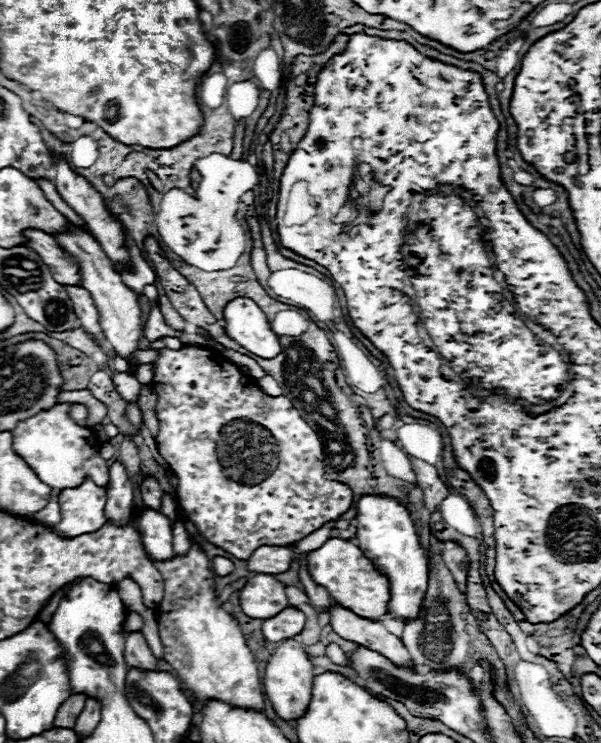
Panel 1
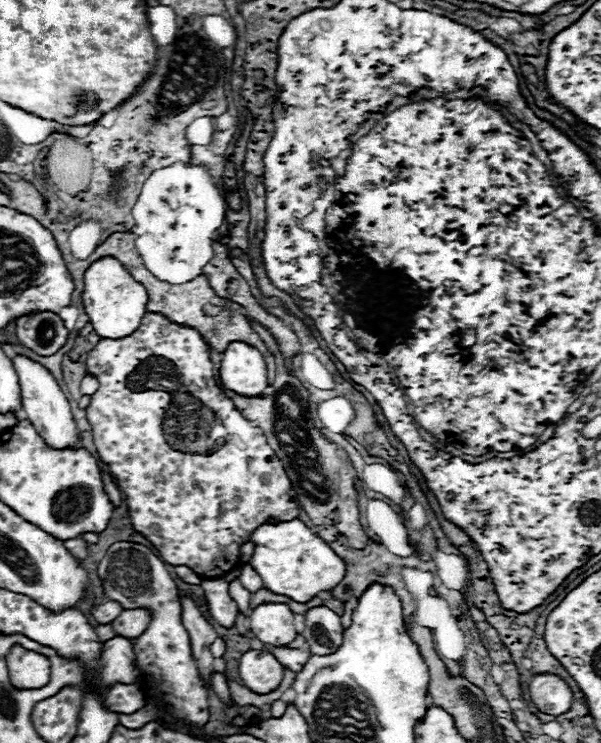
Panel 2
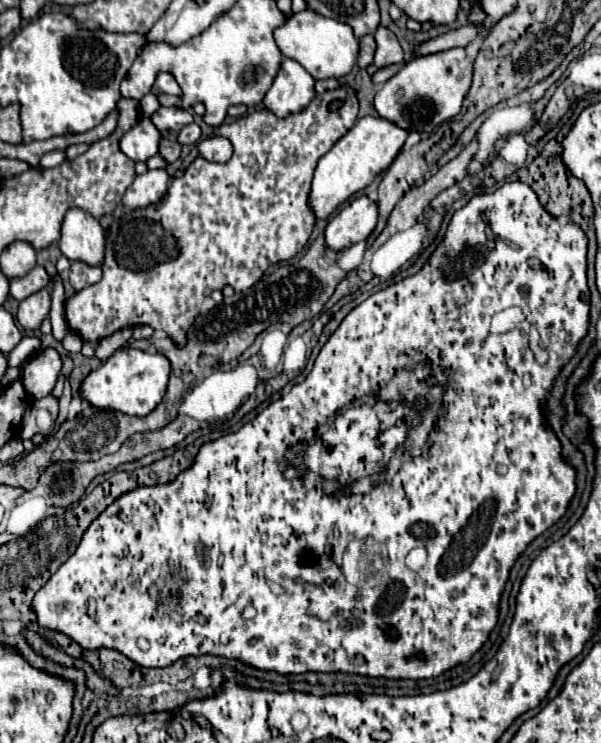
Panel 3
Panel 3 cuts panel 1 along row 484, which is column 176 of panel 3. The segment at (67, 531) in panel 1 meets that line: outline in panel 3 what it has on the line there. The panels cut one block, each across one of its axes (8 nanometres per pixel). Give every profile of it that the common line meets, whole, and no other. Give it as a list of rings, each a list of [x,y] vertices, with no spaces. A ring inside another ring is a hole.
[[[160,72],[154,86],[152,86],[152,94],[172,94],[172,96],[182,96],[182,90],[176,82],[176,78],[170,72]]]

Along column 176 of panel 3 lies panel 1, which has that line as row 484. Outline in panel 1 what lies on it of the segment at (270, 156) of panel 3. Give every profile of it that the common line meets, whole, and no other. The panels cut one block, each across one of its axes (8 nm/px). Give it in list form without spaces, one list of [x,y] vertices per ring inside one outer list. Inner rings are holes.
[[[184,344],[180,350],[162,348],[160,356],[154,362],[154,376],[152,376],[150,386],[158,396],[156,406],[154,406],[158,426],[160,426],[160,430],[158,430],[158,452],[162,454],[162,458],[172,468],[174,476],[178,478],[176,492],[178,492],[178,498],[182,502],[182,508],[184,508],[186,516],[196,526],[198,534],[204,536],[214,546],[226,550],[228,554],[232,554],[240,560],[248,560],[250,554],[258,546],[290,546],[290,544],[306,538],[314,530],[322,528],[324,524],[338,520],[352,506],[352,490],[346,484],[340,484],[340,482],[334,482],[334,480],[326,478],[322,444],[320,444],[316,432],[312,428],[308,428],[308,424],[300,418],[296,408],[292,408],[292,402],[286,396],[266,396],[264,392],[260,392],[258,386],[256,386],[256,380],[252,376],[244,374],[236,364],[222,358],[216,350],[202,348],[202,346],[196,346],[196,344]]]

